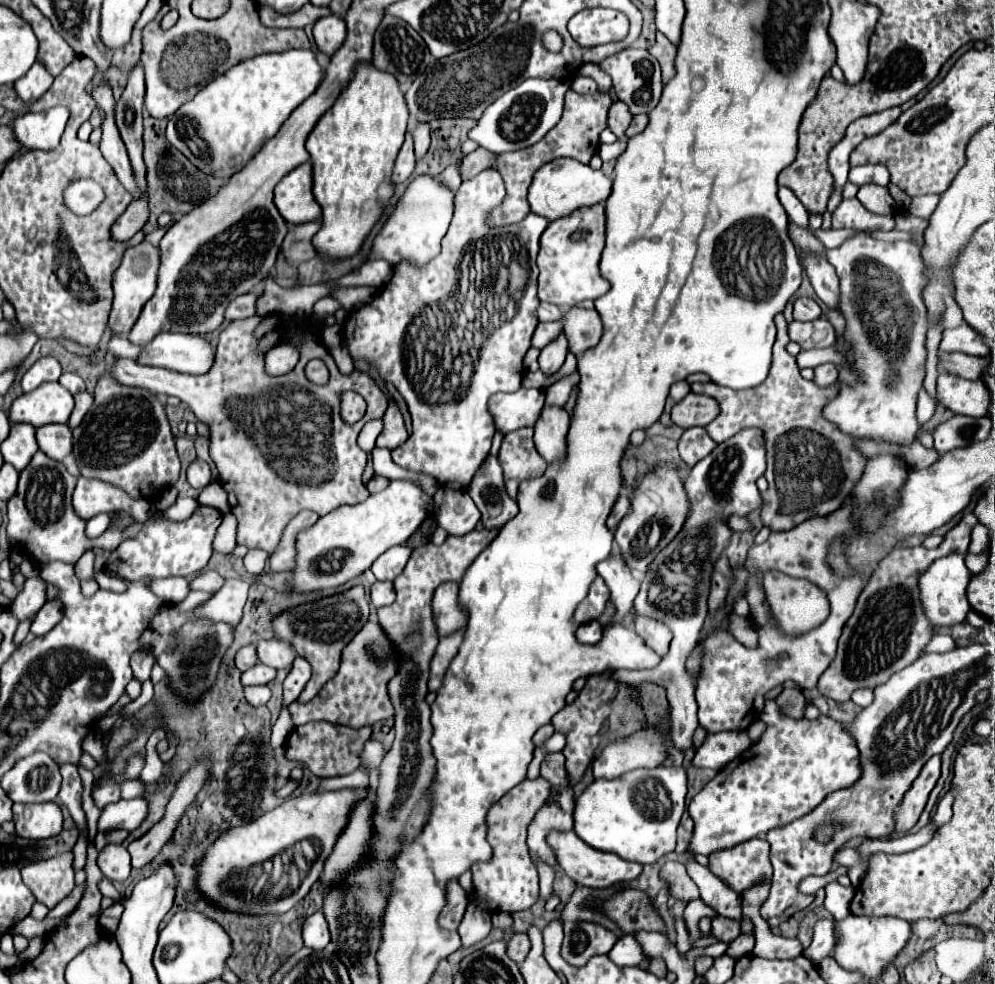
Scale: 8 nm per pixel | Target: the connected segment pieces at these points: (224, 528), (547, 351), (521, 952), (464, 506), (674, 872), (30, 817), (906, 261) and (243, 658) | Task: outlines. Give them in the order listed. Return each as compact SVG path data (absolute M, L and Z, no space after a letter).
M224 514L222 518L222 524L216 532L216 538L214 538L214 544L212 548L220 554L230 554L236 546L236 516L234 514Z
M562 334L556 342L548 344L548 346L540 352L538 364L540 364L542 374L544 374L544 376L556 374L556 372L560 370L560 366L564 364L566 354L568 354L568 342L566 342L566 338L564 338L564 334Z
M512 934L512 938L506 944L506 952L514 962L522 962L524 956L530 951L531 944L526 934Z
M438 488L434 494L436 522L452 536L464 536L472 532L480 520L480 512L468 492Z
M666 862L660 868L660 880L666 882L670 896L674 896L676 900L692 902L692 900L700 898L698 886L692 882L692 878L686 874L684 864L680 864L680 862Z
M56 802L14 804L16 834L22 838L50 838L62 832L62 810Z
M856 234L840 248L826 253L840 278L838 312L846 320L846 330L836 338L834 348L846 358L848 366L838 366L840 390L838 396L824 406L824 418L848 436L908 446L916 440L920 430L916 420L916 398L924 380L924 338L928 330L928 312L922 300L924 262L920 260L920 248L910 240L880 242L868 234Z
M250 644L250 646L244 646L244 648L238 650L238 654L236 654L236 668L238 668L240 672L252 668L256 662L258 662L256 644Z

